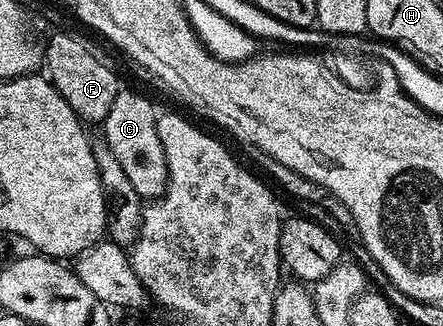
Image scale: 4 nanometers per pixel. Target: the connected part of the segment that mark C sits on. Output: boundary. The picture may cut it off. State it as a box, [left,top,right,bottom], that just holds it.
[103,89,169,201]

